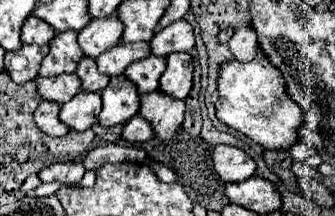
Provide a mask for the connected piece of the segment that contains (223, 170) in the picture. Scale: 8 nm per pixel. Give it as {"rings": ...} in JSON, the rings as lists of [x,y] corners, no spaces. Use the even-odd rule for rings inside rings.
{"rings":[[[215,145],[211,149],[211,161],[225,183],[237,183],[255,175],[255,161],[231,145]]]}

